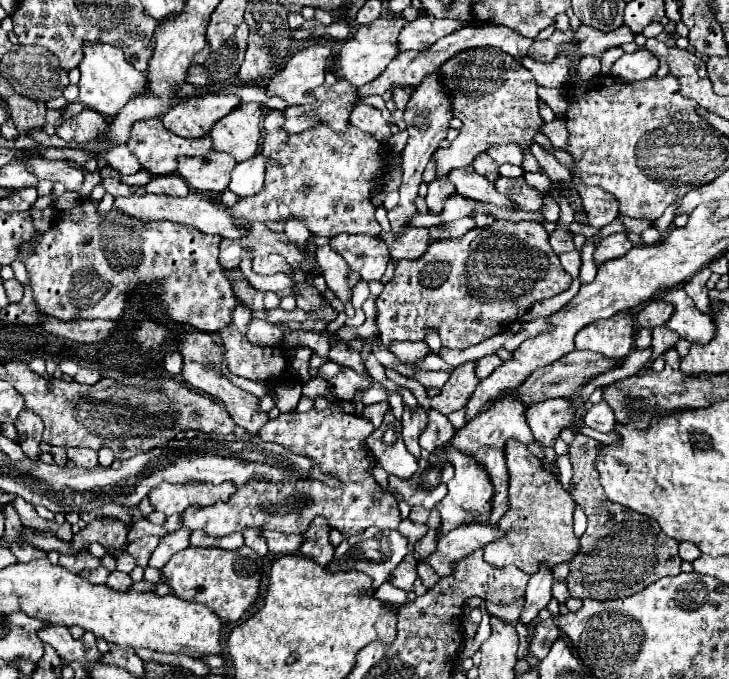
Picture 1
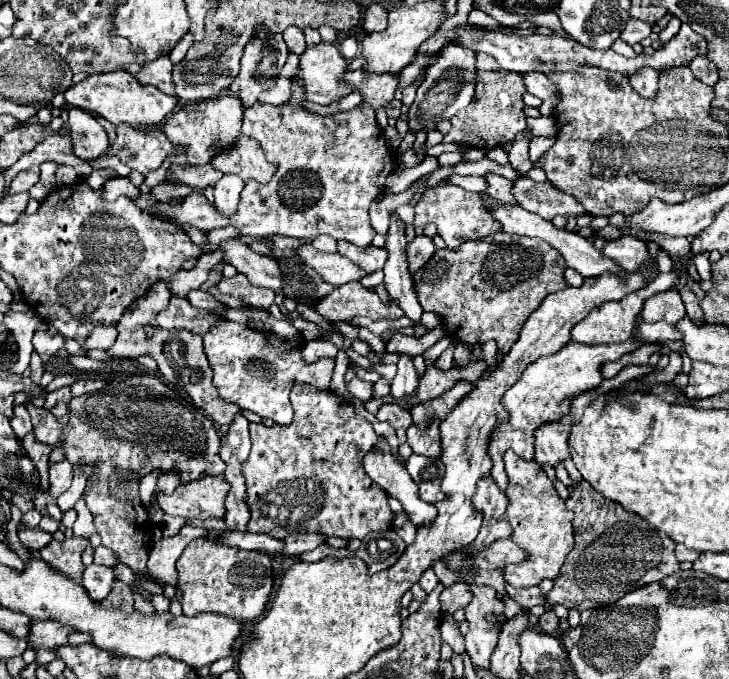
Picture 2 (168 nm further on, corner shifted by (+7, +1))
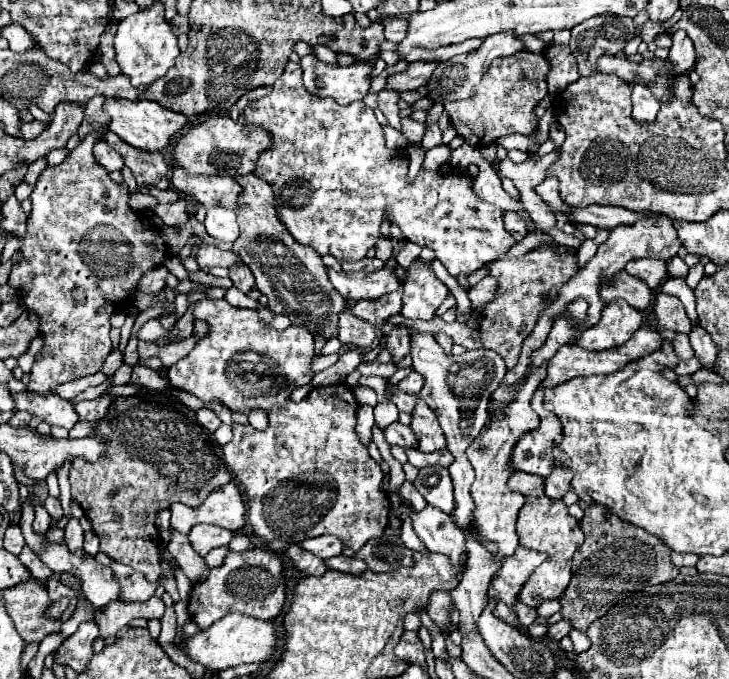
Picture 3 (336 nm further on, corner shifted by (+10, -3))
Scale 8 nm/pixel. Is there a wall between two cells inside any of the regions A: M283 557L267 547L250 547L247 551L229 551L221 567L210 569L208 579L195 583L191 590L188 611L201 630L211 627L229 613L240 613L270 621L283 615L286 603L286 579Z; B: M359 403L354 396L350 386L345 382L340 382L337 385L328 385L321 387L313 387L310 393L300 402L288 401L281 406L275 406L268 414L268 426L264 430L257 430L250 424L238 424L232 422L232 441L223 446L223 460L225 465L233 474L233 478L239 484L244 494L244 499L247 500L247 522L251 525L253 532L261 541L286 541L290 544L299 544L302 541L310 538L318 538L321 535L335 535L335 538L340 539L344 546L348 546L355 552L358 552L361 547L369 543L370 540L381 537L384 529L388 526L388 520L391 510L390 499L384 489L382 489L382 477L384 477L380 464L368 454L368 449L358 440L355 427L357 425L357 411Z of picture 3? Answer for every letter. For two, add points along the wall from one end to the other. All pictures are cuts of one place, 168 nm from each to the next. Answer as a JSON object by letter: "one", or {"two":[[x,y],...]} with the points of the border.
{"A":"one","B":"one"}

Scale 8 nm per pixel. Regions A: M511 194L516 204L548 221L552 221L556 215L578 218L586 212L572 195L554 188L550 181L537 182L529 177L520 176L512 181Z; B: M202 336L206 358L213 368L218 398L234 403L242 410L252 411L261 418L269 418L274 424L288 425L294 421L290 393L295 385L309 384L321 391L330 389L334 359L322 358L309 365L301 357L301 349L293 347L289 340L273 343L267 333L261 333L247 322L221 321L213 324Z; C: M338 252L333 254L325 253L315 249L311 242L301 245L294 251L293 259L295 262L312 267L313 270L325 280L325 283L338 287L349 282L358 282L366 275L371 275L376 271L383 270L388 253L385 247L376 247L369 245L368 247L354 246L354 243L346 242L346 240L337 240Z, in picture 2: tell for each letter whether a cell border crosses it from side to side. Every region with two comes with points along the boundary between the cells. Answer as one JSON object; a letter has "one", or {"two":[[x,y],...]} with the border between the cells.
{"A":"one","B":"one","C":{"two":[[337,252],[348,258],[366,274]]}}

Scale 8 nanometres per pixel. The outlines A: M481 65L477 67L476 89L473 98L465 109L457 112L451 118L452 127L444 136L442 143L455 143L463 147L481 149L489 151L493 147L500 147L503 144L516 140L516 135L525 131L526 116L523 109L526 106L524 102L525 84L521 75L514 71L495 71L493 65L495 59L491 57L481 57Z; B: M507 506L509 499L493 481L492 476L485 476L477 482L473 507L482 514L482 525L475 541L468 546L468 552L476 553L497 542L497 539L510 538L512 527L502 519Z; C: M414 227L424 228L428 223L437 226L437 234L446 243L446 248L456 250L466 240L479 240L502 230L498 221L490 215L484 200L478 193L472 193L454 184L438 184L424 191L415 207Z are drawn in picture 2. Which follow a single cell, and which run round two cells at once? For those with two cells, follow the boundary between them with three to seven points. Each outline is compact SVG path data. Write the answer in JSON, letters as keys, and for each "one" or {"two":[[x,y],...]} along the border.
{"A":"one","B":"one","C":"one"}

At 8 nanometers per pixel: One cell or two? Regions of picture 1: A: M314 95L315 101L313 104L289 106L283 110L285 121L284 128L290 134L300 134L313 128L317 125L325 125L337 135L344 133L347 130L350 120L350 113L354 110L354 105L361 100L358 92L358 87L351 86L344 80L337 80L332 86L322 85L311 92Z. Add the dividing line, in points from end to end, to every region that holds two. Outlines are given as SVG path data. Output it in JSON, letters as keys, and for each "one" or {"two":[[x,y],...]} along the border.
{"A":"one"}

